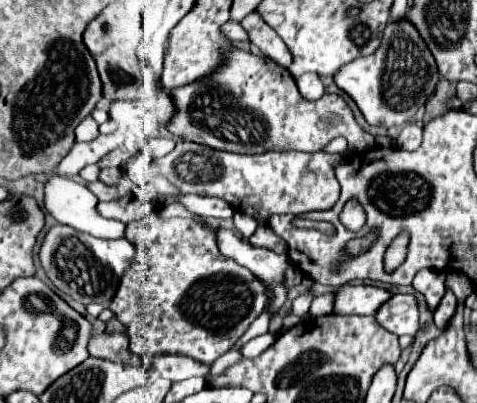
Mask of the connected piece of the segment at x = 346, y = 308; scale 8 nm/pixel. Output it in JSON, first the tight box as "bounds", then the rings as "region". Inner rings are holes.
{"bounds":[334,286,390,316],"region":[[[342,286],[336,290],[334,296],[334,314],[338,316],[366,316],[374,314],[380,304],[384,304],[390,294],[382,288],[374,286]]]}

